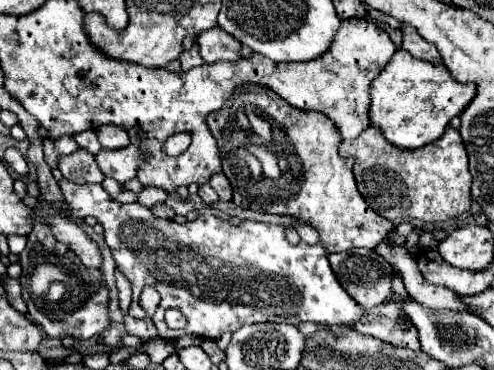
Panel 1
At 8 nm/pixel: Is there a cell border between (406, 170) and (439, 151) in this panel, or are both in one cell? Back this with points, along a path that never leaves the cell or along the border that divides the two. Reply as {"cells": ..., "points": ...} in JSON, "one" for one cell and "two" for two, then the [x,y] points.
{"cells":"one","points":[[424,161]]}

